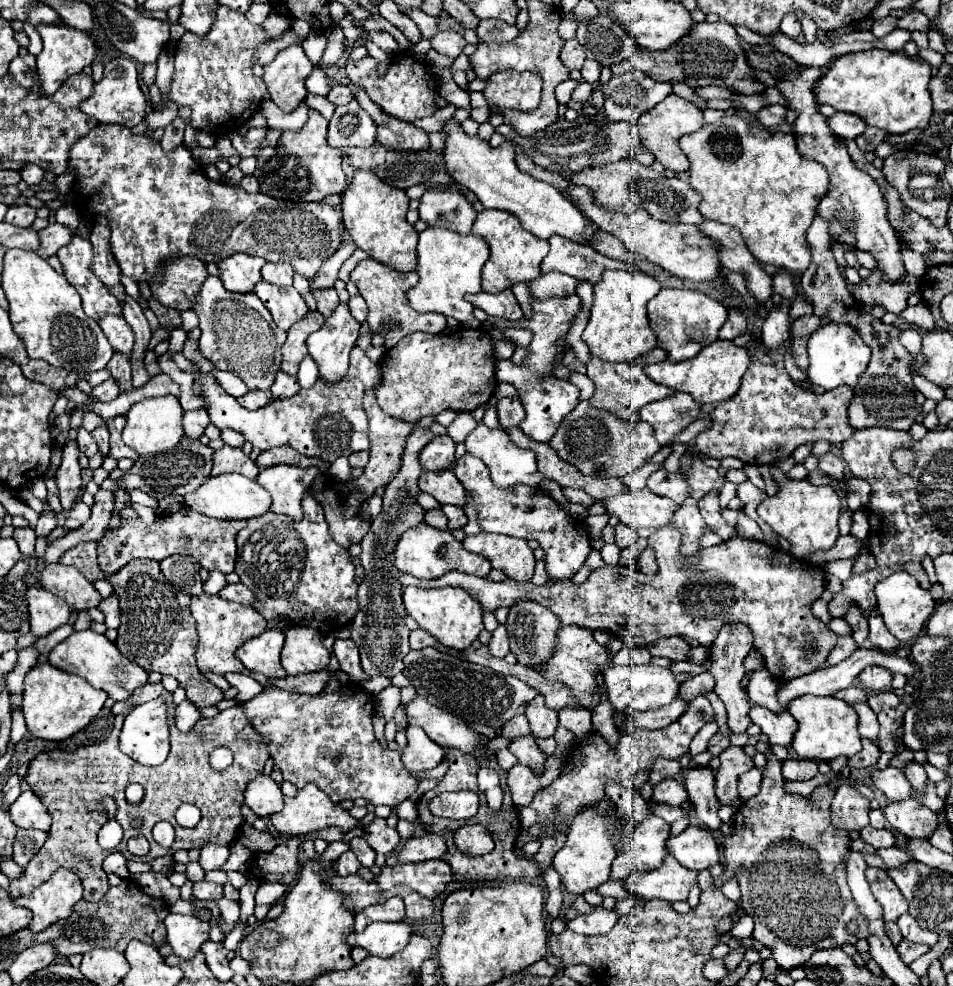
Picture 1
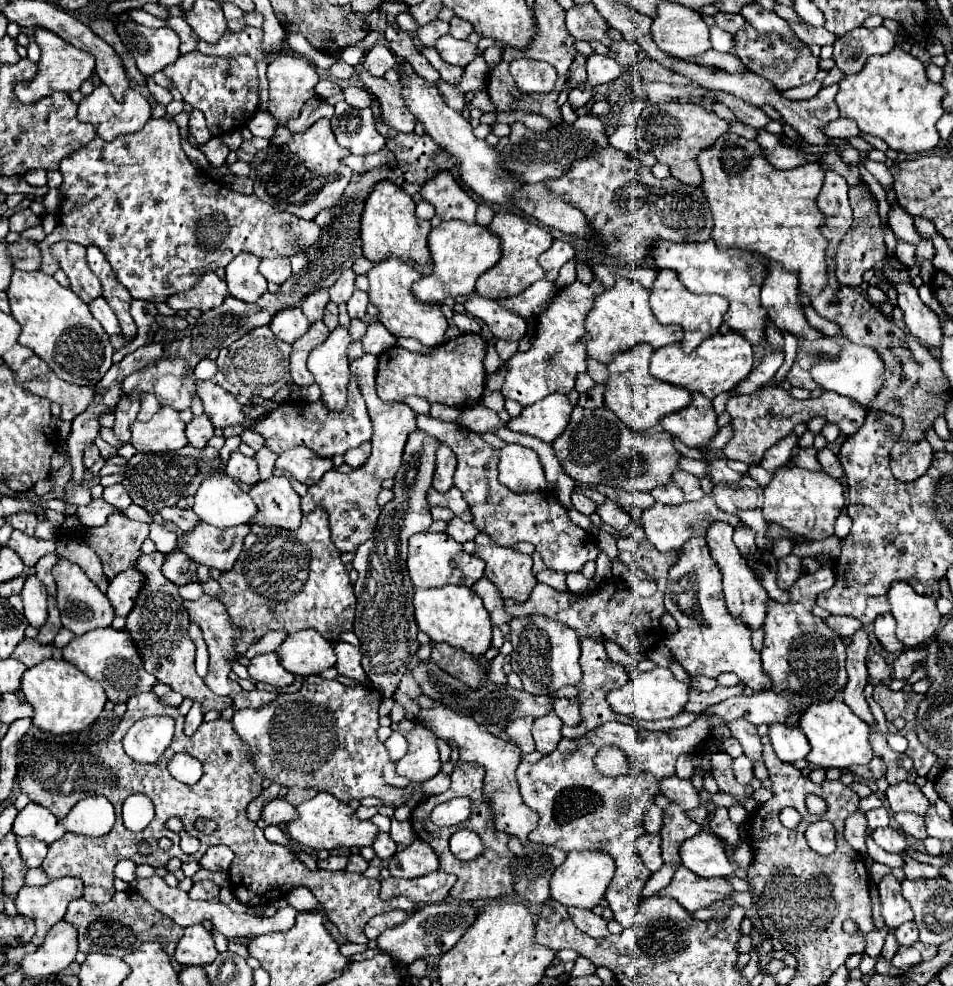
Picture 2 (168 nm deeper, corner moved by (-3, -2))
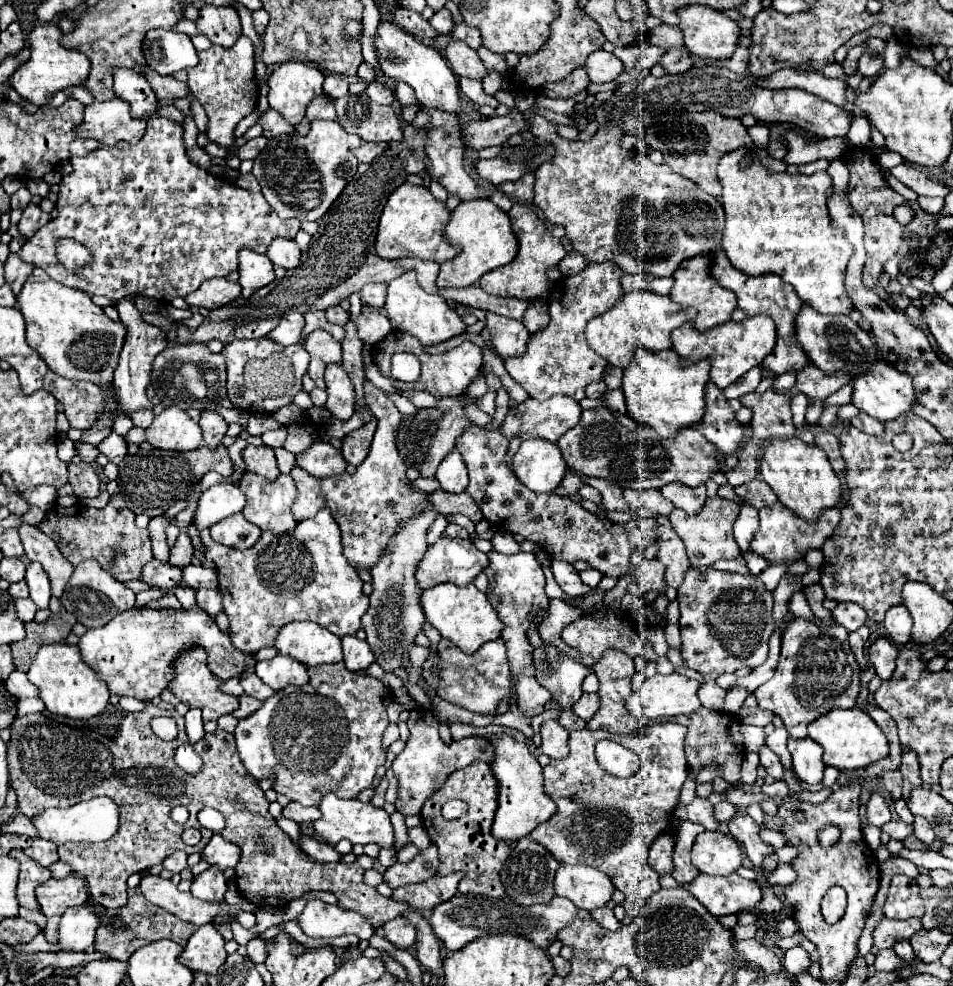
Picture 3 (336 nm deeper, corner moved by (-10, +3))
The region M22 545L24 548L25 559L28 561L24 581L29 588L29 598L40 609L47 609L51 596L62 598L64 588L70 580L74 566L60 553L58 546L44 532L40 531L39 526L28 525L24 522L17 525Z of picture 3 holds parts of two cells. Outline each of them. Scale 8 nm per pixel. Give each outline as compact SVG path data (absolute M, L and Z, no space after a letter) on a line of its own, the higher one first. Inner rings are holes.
M24 522L17 525L25 559L28 562L42 564L50 580L51 596L62 598L64 588L70 580L74 566L60 553L58 546L39 526L28 525Z
M28 562L26 574L23 579L29 588L29 598L40 609L47 609L51 598L50 580L42 564Z

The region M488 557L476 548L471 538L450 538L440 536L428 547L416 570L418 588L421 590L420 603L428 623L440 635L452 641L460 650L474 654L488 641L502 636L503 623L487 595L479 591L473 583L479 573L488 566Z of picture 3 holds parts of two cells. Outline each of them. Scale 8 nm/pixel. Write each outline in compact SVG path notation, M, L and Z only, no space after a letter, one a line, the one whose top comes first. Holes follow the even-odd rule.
M440 536L438 541L428 547L416 570L418 588L423 592L440 583L454 583L457 587L465 587L474 581L479 573L488 566L488 557L476 548L471 538L450 538Z
M471 582L465 587L457 587L454 583L440 583L421 592L420 603L428 623L431 623L440 635L452 641L460 650L474 654L488 641L495 641L502 636L503 623L487 595L479 591Z

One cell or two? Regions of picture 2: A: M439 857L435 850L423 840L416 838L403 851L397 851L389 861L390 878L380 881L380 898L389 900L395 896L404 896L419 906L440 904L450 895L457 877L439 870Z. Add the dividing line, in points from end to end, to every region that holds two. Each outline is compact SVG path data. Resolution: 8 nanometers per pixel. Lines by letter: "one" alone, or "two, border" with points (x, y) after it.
A: two, border (438, 869), (425, 873), (422, 876), (408, 878), (391, 877)

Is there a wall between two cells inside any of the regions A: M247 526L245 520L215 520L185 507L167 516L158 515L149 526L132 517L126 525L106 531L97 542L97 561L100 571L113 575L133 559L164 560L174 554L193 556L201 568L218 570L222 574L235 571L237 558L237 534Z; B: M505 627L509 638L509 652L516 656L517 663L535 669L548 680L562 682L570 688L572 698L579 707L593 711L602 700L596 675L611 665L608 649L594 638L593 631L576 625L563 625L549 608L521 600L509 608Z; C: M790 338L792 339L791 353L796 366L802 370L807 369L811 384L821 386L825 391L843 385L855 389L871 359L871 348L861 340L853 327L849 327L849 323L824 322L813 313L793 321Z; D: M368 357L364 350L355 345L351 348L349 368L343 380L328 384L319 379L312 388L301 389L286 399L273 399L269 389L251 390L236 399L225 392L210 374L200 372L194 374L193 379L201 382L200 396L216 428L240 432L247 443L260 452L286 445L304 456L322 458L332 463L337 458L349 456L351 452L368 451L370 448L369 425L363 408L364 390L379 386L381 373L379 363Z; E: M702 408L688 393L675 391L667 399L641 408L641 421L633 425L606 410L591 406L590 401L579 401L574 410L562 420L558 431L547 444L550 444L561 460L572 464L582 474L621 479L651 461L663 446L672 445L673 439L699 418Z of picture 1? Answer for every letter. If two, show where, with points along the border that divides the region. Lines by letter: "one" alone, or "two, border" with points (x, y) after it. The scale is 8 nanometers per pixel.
A: one
B: two, border (563, 625), (556, 633), (553, 654), (535, 669)
C: two, border (824, 323), (806, 342), (807, 368)
D: two, border (237, 399), (241, 405), (252, 410), (266, 405), (273, 400)
E: two, border (641, 421), (646, 421), (651, 426), (655, 438), (662, 446)

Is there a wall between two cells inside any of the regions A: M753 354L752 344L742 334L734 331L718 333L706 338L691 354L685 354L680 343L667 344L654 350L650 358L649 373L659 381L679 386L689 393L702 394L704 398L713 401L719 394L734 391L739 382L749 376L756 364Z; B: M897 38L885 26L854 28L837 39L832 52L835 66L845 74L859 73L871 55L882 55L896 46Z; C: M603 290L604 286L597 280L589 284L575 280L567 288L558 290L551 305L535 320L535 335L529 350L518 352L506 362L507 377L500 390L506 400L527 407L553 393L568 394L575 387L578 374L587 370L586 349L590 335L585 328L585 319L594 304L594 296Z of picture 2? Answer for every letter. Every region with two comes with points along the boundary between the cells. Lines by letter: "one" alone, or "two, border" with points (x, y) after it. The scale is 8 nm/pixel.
A: one
B: one
C: one

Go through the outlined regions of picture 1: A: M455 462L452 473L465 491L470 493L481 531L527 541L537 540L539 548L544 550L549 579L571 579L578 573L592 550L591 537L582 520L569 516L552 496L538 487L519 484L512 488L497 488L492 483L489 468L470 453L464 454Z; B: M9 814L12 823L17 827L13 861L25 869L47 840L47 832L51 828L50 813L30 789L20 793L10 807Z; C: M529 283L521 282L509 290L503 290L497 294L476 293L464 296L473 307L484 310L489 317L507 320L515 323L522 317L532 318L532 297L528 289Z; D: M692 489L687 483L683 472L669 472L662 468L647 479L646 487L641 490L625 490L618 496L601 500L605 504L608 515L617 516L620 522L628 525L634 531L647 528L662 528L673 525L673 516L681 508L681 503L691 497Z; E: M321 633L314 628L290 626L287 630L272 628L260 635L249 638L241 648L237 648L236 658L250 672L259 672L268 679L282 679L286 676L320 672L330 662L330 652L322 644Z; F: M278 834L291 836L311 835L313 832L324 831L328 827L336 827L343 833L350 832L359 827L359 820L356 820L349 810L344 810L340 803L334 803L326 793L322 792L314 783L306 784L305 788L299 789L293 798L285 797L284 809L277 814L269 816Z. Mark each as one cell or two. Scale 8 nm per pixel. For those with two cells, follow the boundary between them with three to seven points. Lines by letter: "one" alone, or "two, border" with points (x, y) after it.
A: one
B: two, border (17, 829), (31, 827), (43, 830), (46, 833)
C: two, border (511, 289), (517, 303), (523, 316)
D: two, border (647, 487), (649, 491), (664, 498), (673, 499), (680, 504)
E: two, border (285, 630), (284, 641), (280, 650), (280, 663), (288, 675)
F: one

